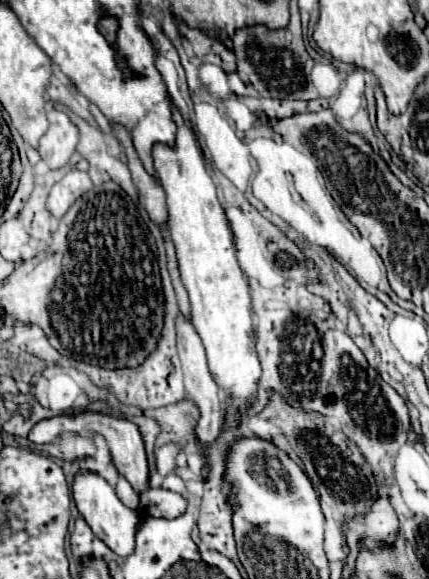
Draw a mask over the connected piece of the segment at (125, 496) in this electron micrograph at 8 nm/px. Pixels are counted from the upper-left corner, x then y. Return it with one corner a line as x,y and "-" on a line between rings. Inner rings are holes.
119,476
119,480
117,480
117,486
115,486
115,492
117,492
117,496
119,496
119,500
123,502
123,504
127,504
129,508
137,508
139,506
139,496
133,492
133,488
129,486
129,482
123,478
123,476

